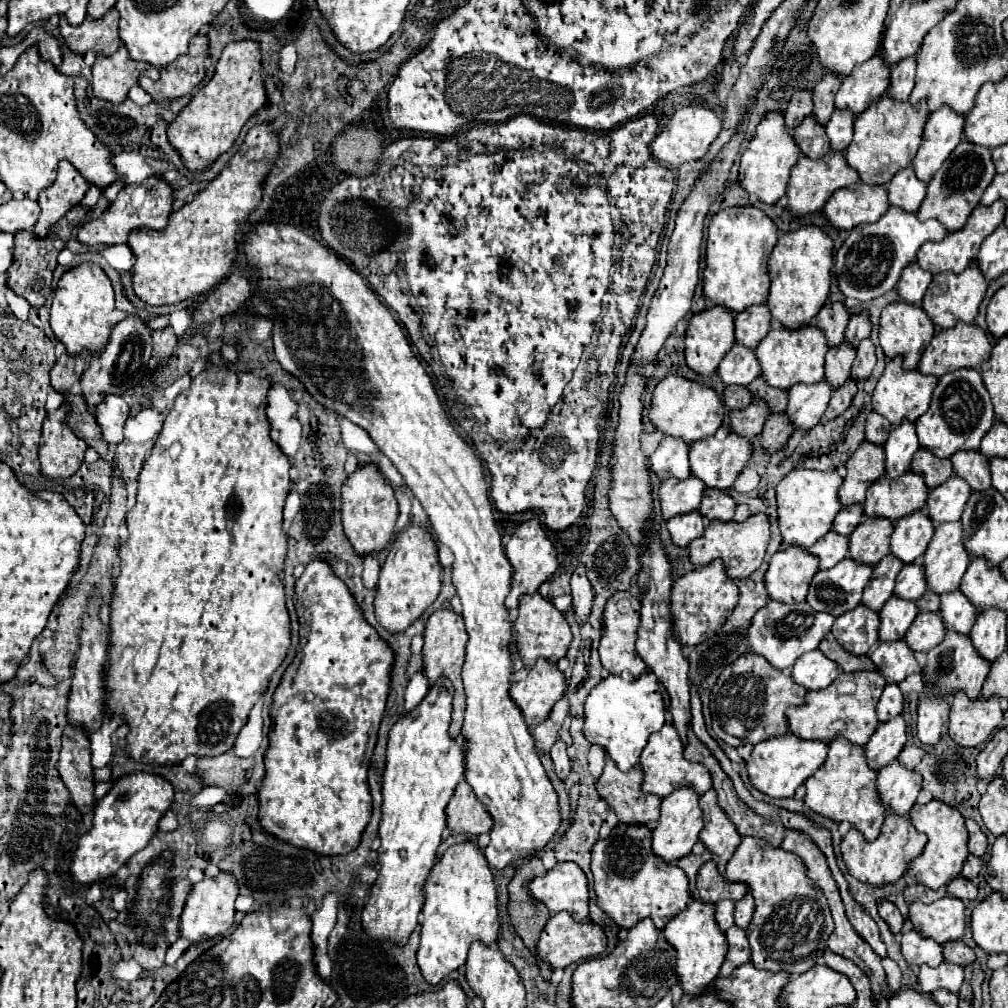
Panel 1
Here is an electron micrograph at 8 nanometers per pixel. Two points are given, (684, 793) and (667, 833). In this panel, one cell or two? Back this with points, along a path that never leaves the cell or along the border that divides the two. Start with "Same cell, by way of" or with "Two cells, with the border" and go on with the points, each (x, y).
Same cell, by way of (677, 825)

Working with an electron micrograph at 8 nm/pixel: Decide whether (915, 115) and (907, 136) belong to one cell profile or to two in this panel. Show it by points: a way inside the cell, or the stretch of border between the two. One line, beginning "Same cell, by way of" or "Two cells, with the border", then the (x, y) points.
Same cell, by way of (911, 126)

